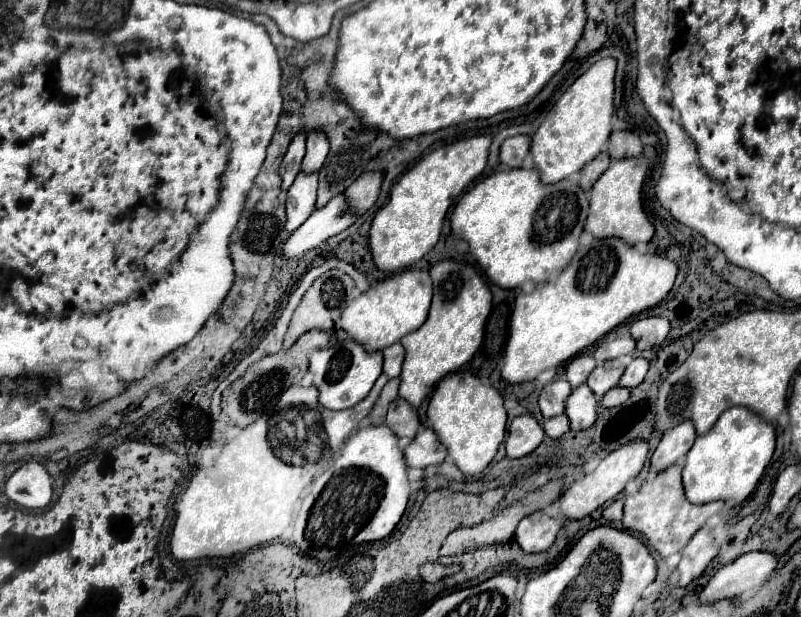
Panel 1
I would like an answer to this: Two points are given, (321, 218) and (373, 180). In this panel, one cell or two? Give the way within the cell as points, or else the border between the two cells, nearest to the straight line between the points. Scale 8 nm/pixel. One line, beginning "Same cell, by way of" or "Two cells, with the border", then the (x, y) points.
Two cells, with the border (343, 194), (343, 196), (345, 197), (347, 210), (349, 210), (349, 212), (352, 215), (355, 215), (357, 218)

